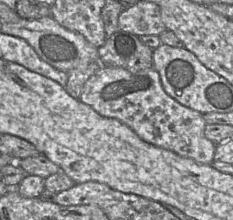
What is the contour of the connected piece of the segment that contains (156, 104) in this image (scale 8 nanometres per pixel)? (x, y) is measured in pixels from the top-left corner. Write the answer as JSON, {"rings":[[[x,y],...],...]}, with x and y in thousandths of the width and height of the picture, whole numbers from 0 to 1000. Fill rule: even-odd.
{"rings":[[[433,300],[373,364],[339,450],[433,527],[506,541],[639,655],[858,745],[910,745],[918,732],[927,655],[876,609],[888,559],[871,518],[725,436],[661,309],[554,323],[515,305]]]}

